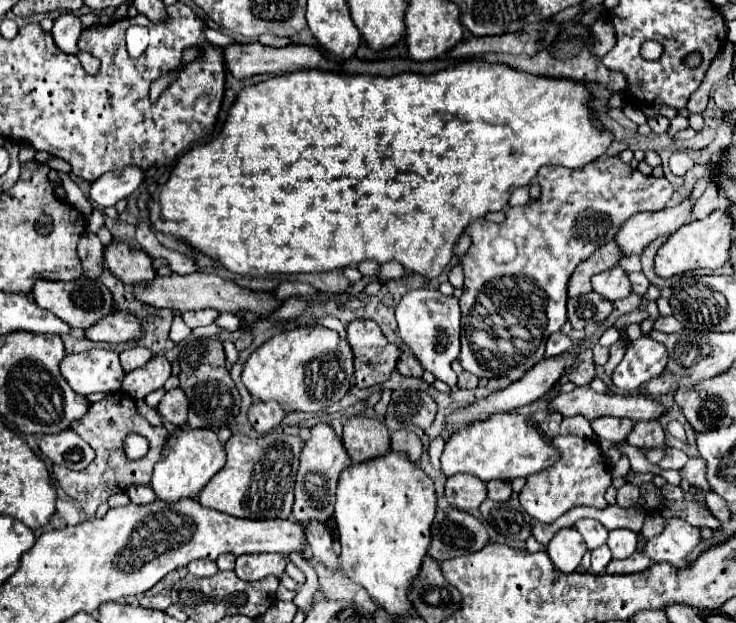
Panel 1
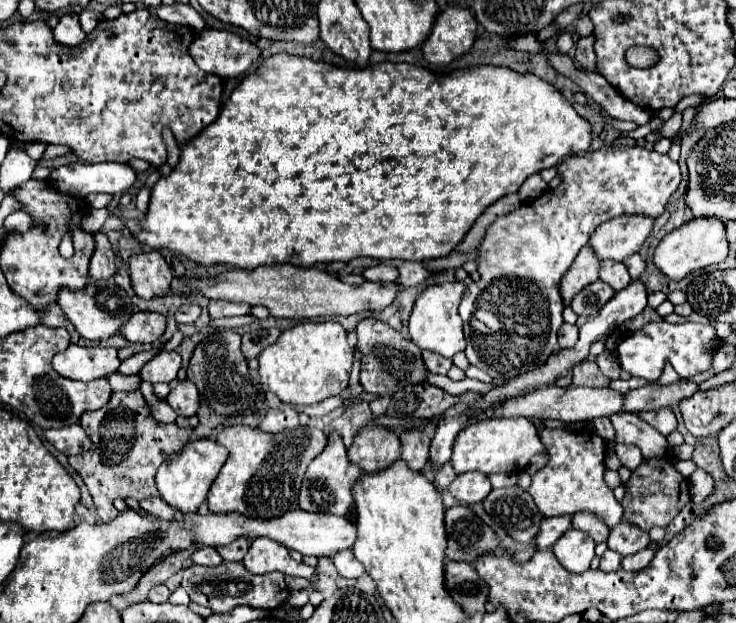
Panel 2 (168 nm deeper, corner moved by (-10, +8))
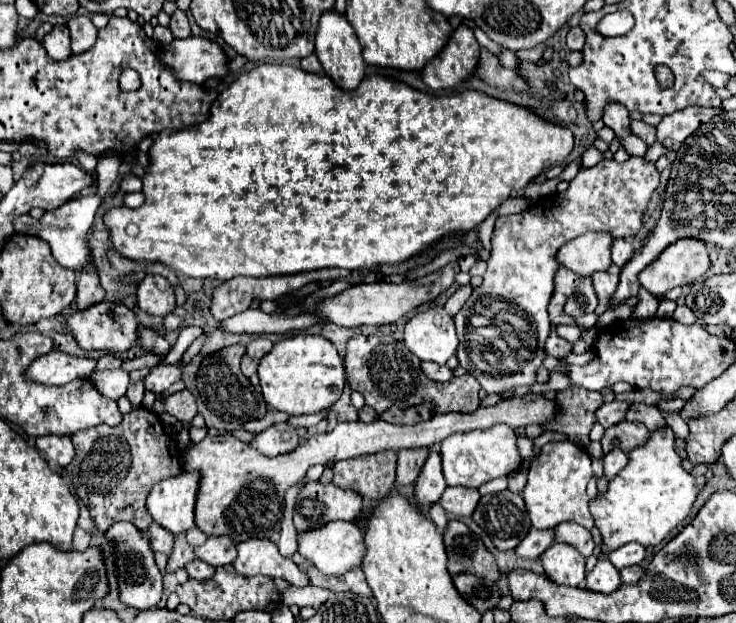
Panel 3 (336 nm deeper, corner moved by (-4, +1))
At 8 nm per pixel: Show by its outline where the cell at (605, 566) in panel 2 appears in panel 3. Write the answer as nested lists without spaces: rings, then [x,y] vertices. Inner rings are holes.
[[[599,557],[593,571],[589,571],[585,585],[587,585],[587,589],[597,591],[597,593],[611,593],[621,585],[621,577],[609,559]]]

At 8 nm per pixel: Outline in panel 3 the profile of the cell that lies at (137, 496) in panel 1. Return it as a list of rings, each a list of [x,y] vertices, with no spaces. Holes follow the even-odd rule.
[[[151,523],[149,527],[149,539],[151,539],[151,547],[155,551],[163,551],[169,555],[171,547],[173,547],[173,533],[165,531],[165,527],[161,527],[159,523]]]

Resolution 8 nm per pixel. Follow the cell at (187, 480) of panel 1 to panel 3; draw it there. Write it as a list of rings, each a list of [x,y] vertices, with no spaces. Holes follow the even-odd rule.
[[[181,471],[181,475],[159,481],[147,495],[147,509],[153,521],[161,523],[173,535],[195,527],[195,499],[199,481],[199,471]]]

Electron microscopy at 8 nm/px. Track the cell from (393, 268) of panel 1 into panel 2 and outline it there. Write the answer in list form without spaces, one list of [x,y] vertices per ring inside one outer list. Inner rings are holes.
[[[381,262],[373,268],[365,268],[363,274],[361,274],[365,280],[373,280],[373,282],[393,282],[399,278],[399,272],[395,266],[387,264],[387,262]]]

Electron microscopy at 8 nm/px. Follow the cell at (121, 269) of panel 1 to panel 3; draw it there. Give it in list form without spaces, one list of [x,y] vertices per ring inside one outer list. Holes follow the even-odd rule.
[[[147,273],[137,285],[137,305],[149,315],[165,317],[175,309],[173,285],[161,275]]]

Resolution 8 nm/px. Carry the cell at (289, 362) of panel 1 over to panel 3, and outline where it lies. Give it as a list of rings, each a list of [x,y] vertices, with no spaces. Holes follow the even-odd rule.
[[[295,335],[273,345],[273,349],[259,363],[261,391],[277,411],[289,415],[307,415],[329,409],[343,393],[345,367],[335,345],[321,335]]]

